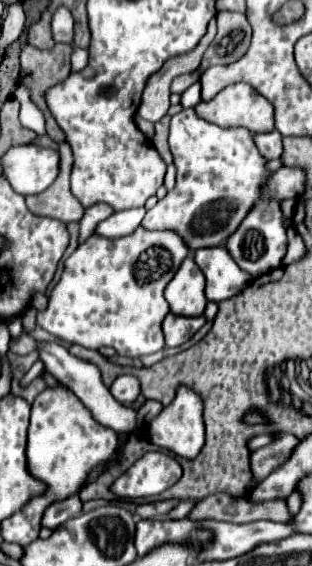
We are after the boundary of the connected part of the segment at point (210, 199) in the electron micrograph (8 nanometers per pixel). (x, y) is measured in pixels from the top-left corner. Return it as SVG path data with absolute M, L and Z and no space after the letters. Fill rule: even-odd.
M182 109L170 123L170 151L178 171L176 187L146 213L142 227L176 231L190 251L226 245L228 237L262 199L272 175L266 167L268 161L256 149L254 133L246 127L218 127L198 117L194 109Z

